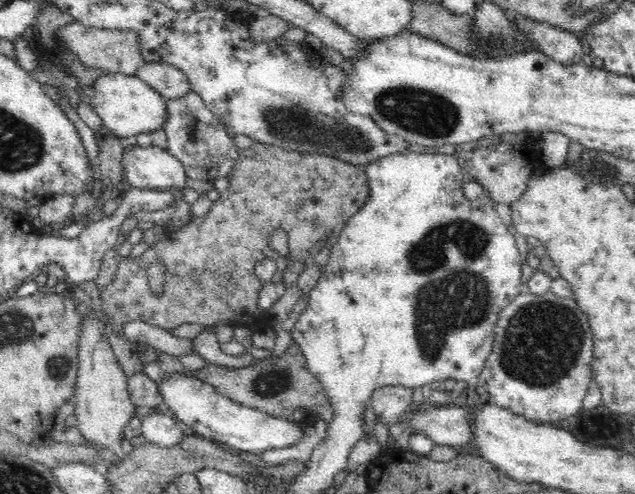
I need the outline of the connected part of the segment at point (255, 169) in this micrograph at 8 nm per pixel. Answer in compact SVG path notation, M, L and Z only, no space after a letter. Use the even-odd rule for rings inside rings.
M253 141L248 148L239 149L238 160L226 177L230 186L219 191L220 197L203 217L191 218L184 228L160 232L158 240L137 259L122 258L114 280L102 291L102 305L118 333L122 333L124 323L133 320L144 321L168 332L184 322L208 327L228 319L234 326L244 325L253 332L262 330L271 324L265 323L268 315L264 315L258 306L263 283L255 276L254 266L266 258L274 261L277 269L271 281L282 281L284 270L291 260L310 262L308 250L319 240L334 237L370 196L370 183L362 167L330 155L301 153L258 141ZM276 228L287 232L290 259L268 247L268 236ZM152 262L164 264L166 278L162 294L152 294L149 289L147 268Z

